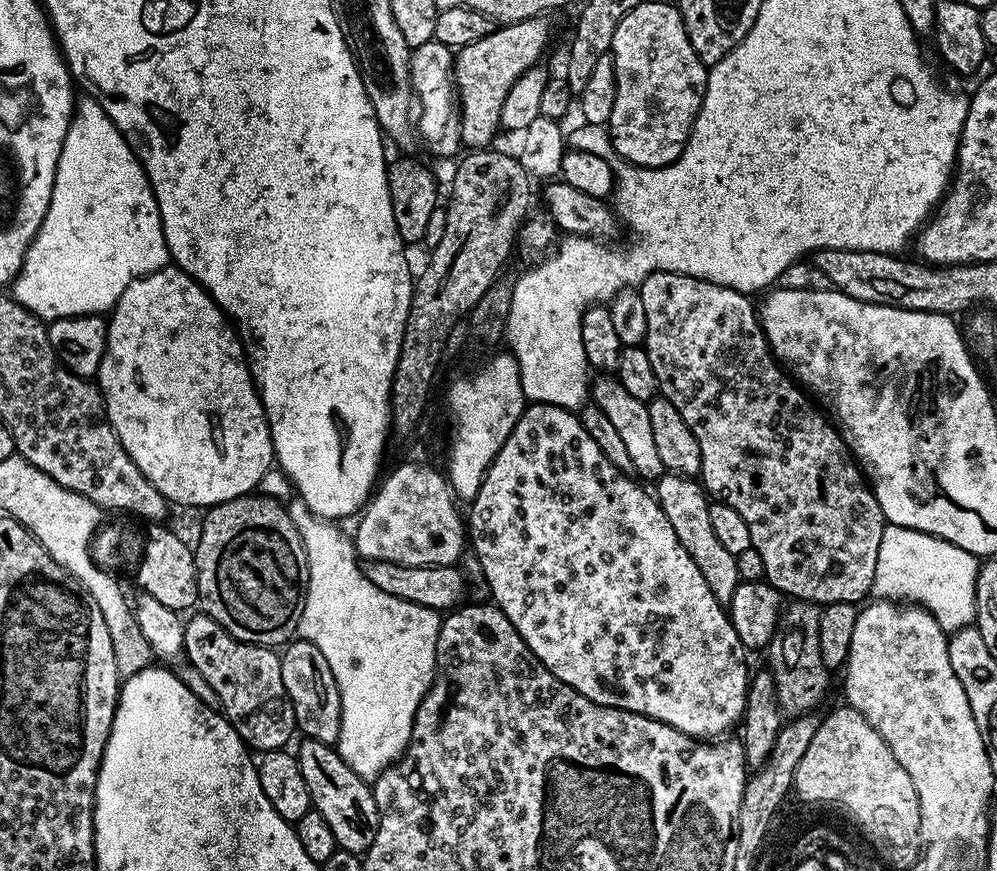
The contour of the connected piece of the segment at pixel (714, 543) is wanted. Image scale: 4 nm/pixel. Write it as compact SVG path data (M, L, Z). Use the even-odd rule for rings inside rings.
M665 474L655 481L654 495L660 504L662 514L666 514L666 522L674 526L674 534L678 534L678 542L694 558L694 566L702 570L702 578L706 578L706 586L718 598L722 605L731 605L734 598L734 590L742 581L738 574L738 562L736 556L718 542L718 537L714 534L714 525L710 523L710 510L708 509L710 497L704 491L701 481L690 476L677 476L675 474Z

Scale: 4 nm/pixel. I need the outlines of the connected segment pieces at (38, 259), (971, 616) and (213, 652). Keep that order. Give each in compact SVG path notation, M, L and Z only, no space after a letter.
M87 94L81 97L75 101L72 121L62 142L46 218L42 218L42 226L26 250L20 273L10 285L12 299L45 322L111 313L118 298L122 298L122 290L126 290L130 282L170 264L158 202L144 165L133 154L126 138L100 103Z
M885 523L882 546L878 546L878 566L874 574L872 592L886 600L924 607L940 623L940 627L951 634L969 627L976 619L976 579L980 573L980 565L981 561L974 554L942 538L897 524Z
M189 615L184 625L183 655L187 663L210 682L218 694L223 715L249 749L257 753L274 752L285 747L292 735L297 735L296 719L286 686L282 686L282 666L279 655L271 647L233 640L231 634L209 616Z

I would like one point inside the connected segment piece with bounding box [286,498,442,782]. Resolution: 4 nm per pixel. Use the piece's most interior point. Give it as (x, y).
(382, 651)

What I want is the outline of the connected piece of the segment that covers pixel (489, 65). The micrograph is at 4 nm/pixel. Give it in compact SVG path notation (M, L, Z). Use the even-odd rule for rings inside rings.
M547 19L523 20L493 27L486 38L470 42L455 53L452 74L460 106L461 145L470 150L484 150L501 131L502 102L510 94L510 86L522 78L526 70L541 63L540 55L548 48L552 32Z

